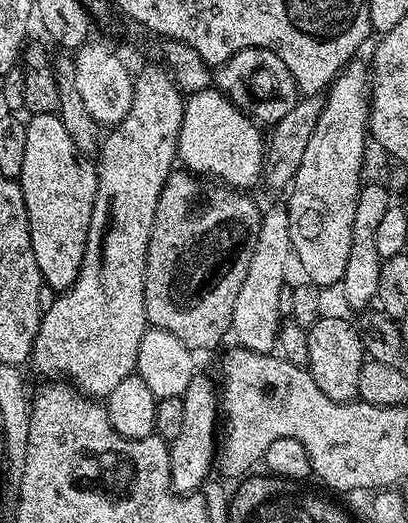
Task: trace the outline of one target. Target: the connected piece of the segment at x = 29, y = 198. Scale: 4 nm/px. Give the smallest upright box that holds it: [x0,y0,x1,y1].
[20,112,98,295]

